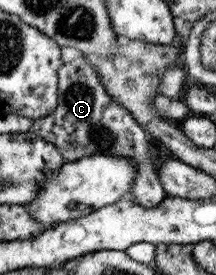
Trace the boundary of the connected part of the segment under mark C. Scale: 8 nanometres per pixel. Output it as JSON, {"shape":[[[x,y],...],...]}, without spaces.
{"shape":[[[83,56],[77,57],[70,62],[61,63],[58,70],[57,98],[57,106],[47,116],[31,121],[29,132],[39,136],[45,142],[54,144],[64,161],[74,161],[93,155],[117,156],[117,158],[131,156],[131,158],[135,158],[137,160],[135,175],[133,175],[133,183],[129,187],[128,196],[141,208],[159,206],[159,202],[166,197],[166,194],[156,173],[154,152],[156,143],[141,126],[138,126],[131,113],[125,111],[125,107],[105,91],[103,83],[97,77],[97,71],[93,69],[91,63],[85,63]]]}

